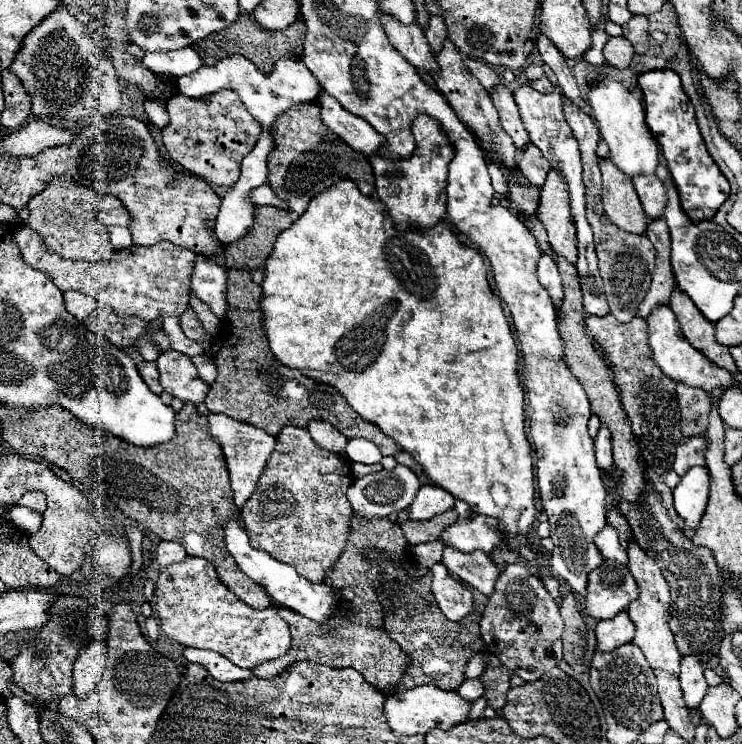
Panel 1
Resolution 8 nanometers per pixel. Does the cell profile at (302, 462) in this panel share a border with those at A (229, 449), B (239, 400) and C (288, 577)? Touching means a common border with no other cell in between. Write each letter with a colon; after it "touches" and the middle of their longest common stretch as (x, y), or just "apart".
A: touches (262, 473)
B: touches (289, 425)
C: touches (274, 557)

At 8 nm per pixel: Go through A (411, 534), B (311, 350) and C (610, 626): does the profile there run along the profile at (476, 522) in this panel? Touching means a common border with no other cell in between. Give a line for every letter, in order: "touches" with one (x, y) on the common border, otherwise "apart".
A: touches (449, 523)
B: touches (482, 514)
C: apart

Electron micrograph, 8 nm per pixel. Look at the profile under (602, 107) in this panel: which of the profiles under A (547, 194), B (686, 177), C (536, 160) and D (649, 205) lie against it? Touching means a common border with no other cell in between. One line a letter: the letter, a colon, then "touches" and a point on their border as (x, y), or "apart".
A: apart
B: touches (649, 131)
C: apart
D: touches (643, 175)

